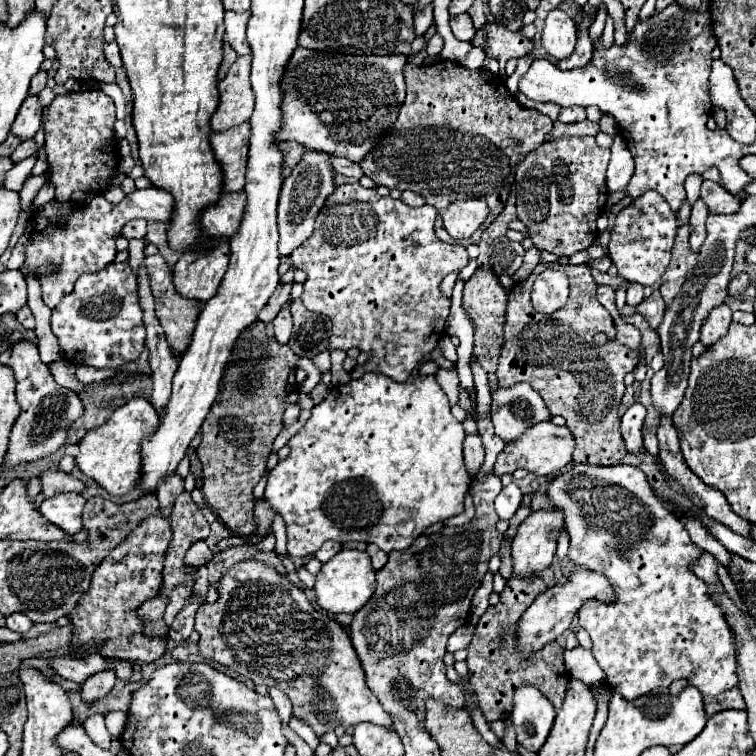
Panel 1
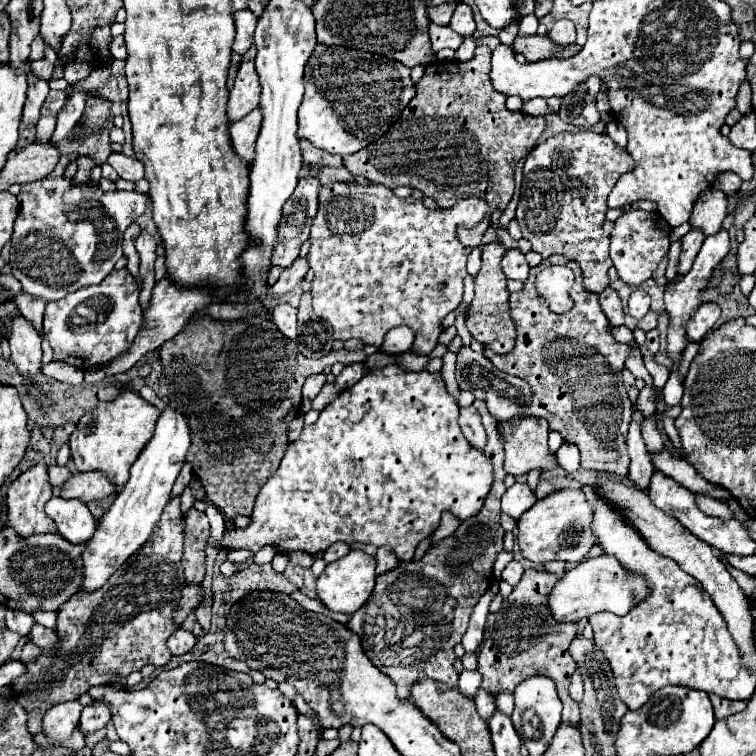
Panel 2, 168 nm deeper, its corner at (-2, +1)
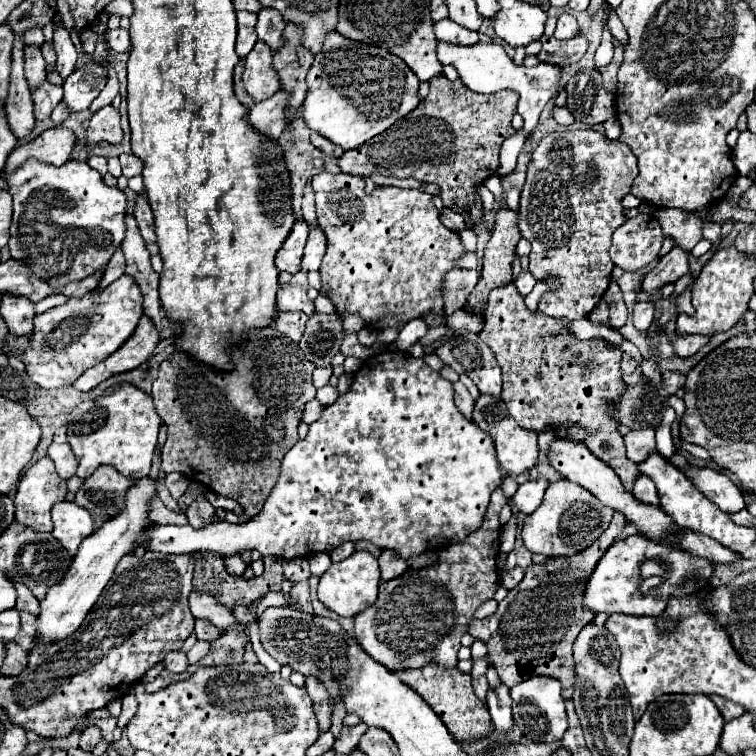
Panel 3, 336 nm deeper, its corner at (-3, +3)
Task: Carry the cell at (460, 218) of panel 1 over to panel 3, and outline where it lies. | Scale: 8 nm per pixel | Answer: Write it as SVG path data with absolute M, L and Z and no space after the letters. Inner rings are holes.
M319 173L313 177L313 189L317 199L317 221L327 235L327 253L321 263L323 295L329 295L341 317L359 313L371 327L391 327L407 323L427 311L441 311L441 283L443 275L455 267L455 259L463 253L463 243L457 233L447 229L439 221L439 211L433 205L433 195L421 189L397 189L375 187L373 193L365 193L365 181L359 175L349 173Z

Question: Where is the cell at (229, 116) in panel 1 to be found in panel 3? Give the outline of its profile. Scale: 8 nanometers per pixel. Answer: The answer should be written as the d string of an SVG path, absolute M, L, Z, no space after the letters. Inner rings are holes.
M257 41L253 51L245 57L243 83L257 103L279 91L279 77L275 77L275 69L271 69L271 57L271 49L265 41Z

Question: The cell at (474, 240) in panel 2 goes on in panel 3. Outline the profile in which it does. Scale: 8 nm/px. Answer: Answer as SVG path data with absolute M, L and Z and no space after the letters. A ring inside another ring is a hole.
M443 75L433 77L429 83L429 97L415 111L361 147L345 151L337 163L341 171L351 175L369 177L379 173L437 183L441 185L445 207L461 213L469 229L483 229L483 203L477 189L487 177L497 173L499 147L515 133L511 119L515 115L519 95L515 91L479 95L469 91L461 79L449 81Z

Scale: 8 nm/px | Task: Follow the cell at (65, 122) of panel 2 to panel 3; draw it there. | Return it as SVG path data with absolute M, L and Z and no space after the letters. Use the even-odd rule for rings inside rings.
M87 63L81 69L75 69L65 79L63 101L69 105L73 113L89 109L93 99L103 91L105 83L107 83L105 69L99 63Z

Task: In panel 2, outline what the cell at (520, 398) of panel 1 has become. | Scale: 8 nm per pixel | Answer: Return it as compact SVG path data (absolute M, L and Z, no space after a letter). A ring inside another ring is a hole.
M462 347L462 351L458 353L458 361L456 361L456 379L462 391L470 391L474 393L476 399L486 401L488 411L492 413L492 417L496 421L510 421L512 417L520 417L526 415L526 405L530 405L532 399L532 391L530 385L524 379L506 375L502 371L498 371L490 359L486 359L480 353L474 353L470 347Z

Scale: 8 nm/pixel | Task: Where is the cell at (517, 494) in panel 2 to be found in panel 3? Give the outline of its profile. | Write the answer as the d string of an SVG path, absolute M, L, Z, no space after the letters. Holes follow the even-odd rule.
M545 477L541 479L535 479L535 481L527 481L523 485L519 485L517 493L511 497L511 501L517 505L517 509L525 515L533 513L541 501L543 501L543 495L545 495L545 489L547 489L549 481Z

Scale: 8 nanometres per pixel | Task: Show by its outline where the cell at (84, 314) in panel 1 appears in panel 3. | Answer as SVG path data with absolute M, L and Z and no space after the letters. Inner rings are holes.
M121 275L99 295L89 293L83 299L69 299L61 307L39 313L33 321L33 339L7 333L3 353L21 359L31 381L43 389L71 385L85 369L107 359L133 335L143 315L141 303L143 297L135 279Z

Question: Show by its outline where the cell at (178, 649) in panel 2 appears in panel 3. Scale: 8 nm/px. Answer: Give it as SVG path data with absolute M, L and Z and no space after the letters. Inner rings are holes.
M171 651L165 661L163 661L165 669L171 671L171 673L183 673L187 669L187 655L183 651Z

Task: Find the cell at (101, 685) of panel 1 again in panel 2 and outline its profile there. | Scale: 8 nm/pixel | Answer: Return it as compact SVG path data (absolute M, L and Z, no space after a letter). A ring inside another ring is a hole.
M94 699L92 703L84 705L84 709L82 709L80 731L84 731L84 733L96 731L96 729L104 727L108 721L110 721L110 705L100 699Z

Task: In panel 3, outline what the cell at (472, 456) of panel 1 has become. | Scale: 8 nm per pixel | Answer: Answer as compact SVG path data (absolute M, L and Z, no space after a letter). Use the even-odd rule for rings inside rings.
M461 381L453 383L453 389L455 389L455 405L457 405L457 409L467 419L471 419L471 411L473 411L473 403L475 403L473 397L471 397L471 393L467 393L467 387Z

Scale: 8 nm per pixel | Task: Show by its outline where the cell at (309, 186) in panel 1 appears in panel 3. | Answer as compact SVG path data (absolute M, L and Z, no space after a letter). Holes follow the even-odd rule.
M297 221L293 231L289 233L287 241L283 243L283 247L279 249L277 257L275 257L275 265L279 271L287 271L291 275L299 273L299 261L303 259L303 247L307 241L307 231L309 225L305 221Z

